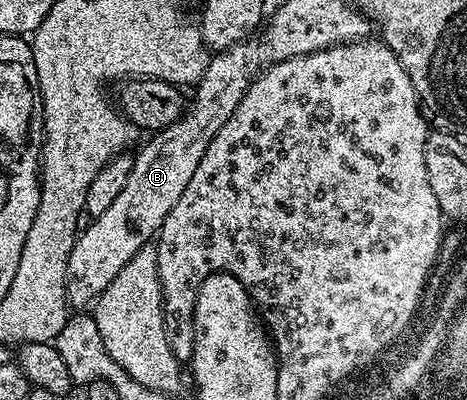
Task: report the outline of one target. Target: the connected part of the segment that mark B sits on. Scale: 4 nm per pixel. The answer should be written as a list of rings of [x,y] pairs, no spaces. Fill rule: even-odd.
[[[235,47],[207,60],[204,75],[193,86],[194,102],[191,105],[189,102],[188,111],[183,112],[176,123],[157,130],[151,136],[154,138],[144,142],[142,150],[133,154],[131,173],[120,195],[108,211],[93,218],[89,222],[91,225],[75,237],[66,268],[66,300],[71,310],[85,310],[99,300],[136,251],[157,238],[164,219],[168,219],[172,207],[176,207],[176,199],[184,195],[184,187],[188,187],[192,175],[196,175],[196,167],[200,167],[208,143],[212,143],[220,127],[232,119],[232,111],[236,111],[240,99],[244,99],[248,91],[252,72],[244,50]]]

